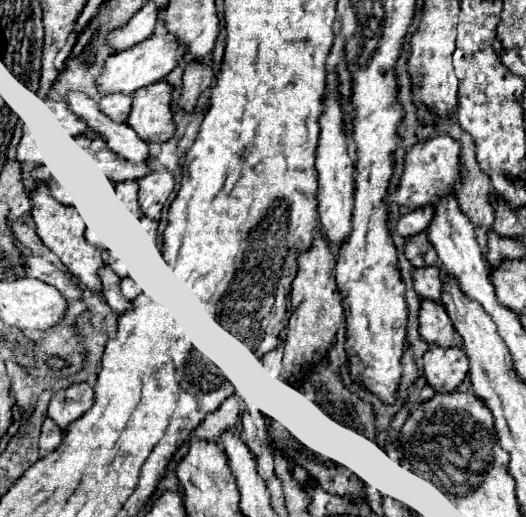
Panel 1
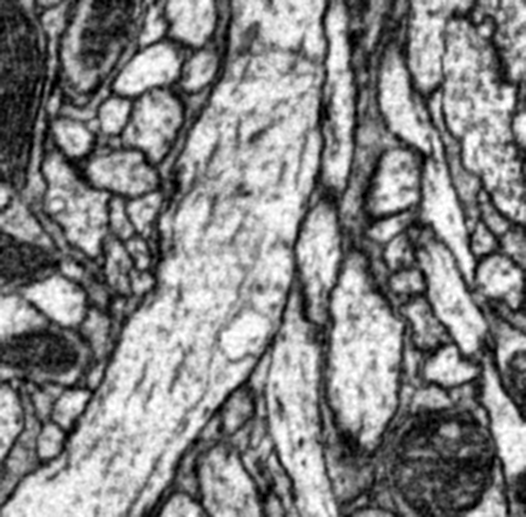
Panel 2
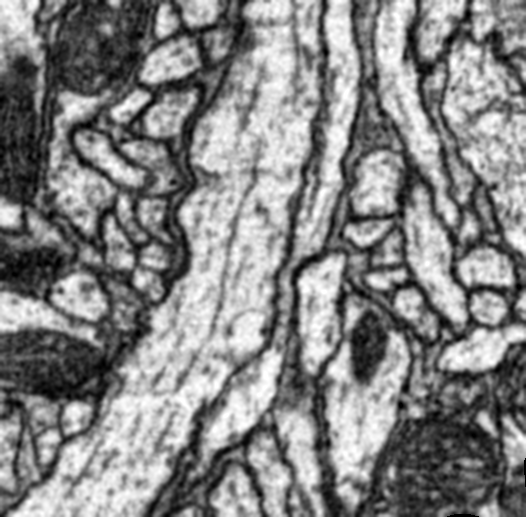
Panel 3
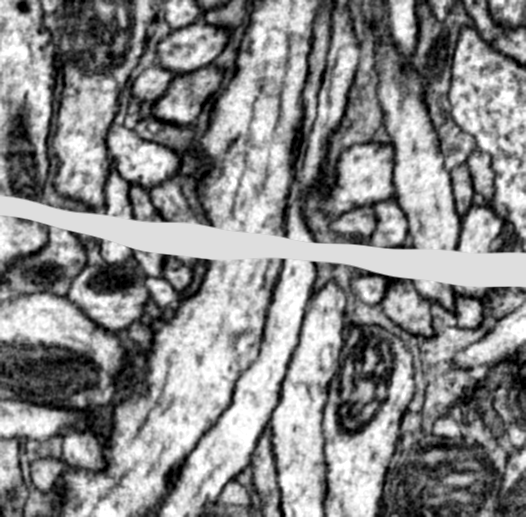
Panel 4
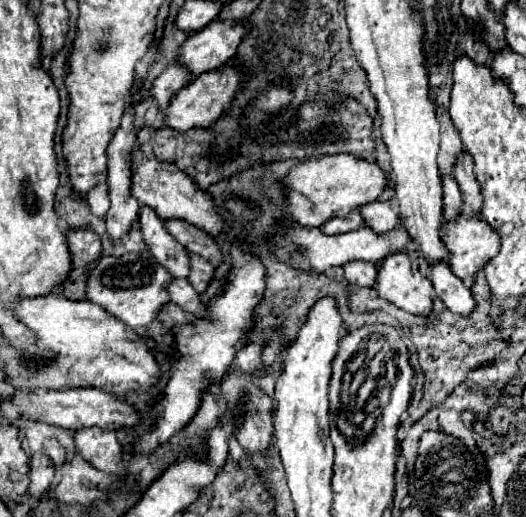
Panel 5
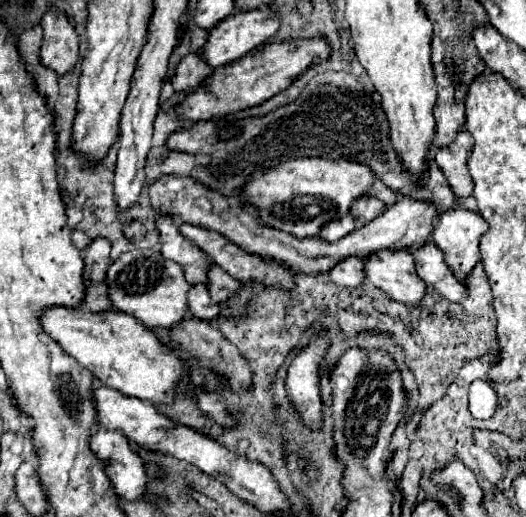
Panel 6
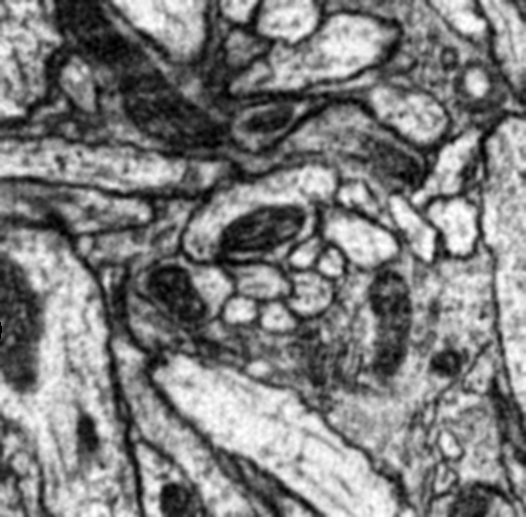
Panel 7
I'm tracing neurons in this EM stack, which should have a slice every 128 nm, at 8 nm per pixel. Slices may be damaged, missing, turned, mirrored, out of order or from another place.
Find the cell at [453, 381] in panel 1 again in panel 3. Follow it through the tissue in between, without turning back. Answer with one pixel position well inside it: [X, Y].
[483, 350]

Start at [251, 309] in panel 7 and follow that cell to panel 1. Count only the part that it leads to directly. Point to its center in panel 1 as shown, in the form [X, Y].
[131, 287]

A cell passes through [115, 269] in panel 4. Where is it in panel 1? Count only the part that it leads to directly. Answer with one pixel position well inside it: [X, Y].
[28, 304]

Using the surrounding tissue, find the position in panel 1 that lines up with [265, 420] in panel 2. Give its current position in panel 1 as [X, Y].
[255, 431]

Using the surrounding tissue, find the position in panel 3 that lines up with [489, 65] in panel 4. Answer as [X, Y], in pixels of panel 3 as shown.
[487, 81]

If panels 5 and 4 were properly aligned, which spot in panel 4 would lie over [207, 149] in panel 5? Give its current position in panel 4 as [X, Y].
[209, 135]

